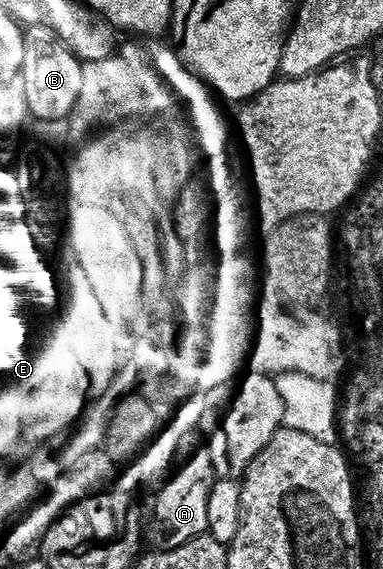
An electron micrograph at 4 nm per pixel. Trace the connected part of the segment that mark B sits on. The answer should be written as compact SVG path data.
M41 27L27 28L24 44L26 45L26 57L24 58L24 70L22 72L22 86L26 93L29 116L33 120L68 119L78 101L78 93L82 93L84 63L77 59L76 54L65 43L61 43L54 33L50 33Z

